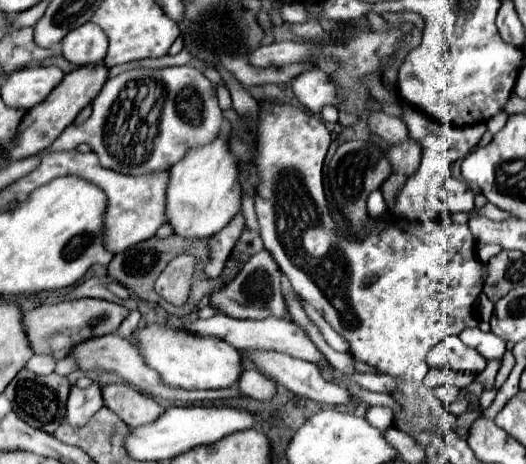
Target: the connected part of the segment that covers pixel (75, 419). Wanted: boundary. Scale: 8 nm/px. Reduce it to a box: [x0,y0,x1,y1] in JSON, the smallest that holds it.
[66,381,104,425]

